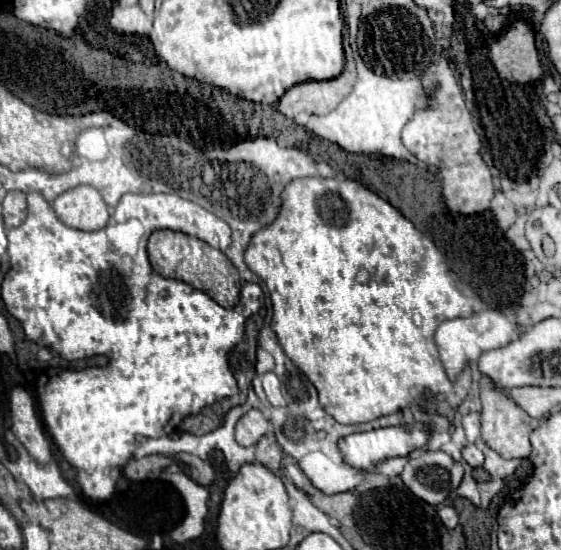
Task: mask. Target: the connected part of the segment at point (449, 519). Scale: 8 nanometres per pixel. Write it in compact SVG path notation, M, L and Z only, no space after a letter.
M440 507L438 509L438 517L442 519L442 523L448 527L448 529L454 529L458 525L458 513L454 511L454 507Z

